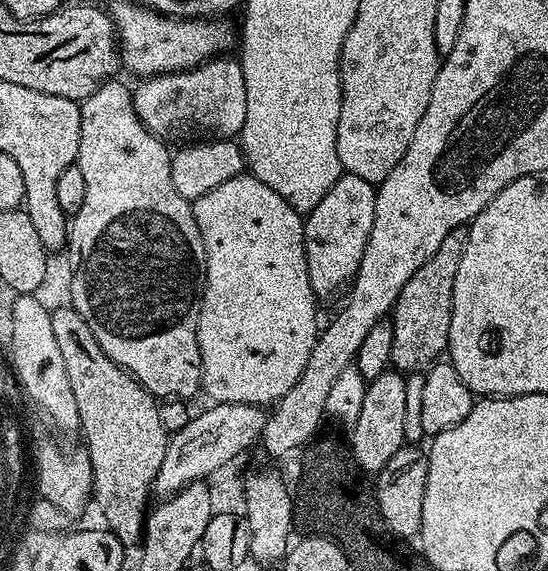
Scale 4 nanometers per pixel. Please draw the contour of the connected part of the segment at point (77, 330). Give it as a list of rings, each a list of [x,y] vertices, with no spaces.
[[[70,305],[54,308],[51,311],[53,333],[57,337],[57,345],[61,345],[61,358],[65,361],[65,370],[69,373],[69,382],[73,389],[73,397],[77,397],[79,425],[82,442],[91,458],[93,473],[93,499],[99,502],[99,511],[103,514],[106,530],[112,531],[124,545],[138,544],[142,540],[149,506],[147,498],[152,498],[153,484],[161,469],[161,461],[165,461],[165,449],[169,433],[165,425],[161,425],[159,403],[155,396],[135,380],[130,373],[117,366],[110,357],[97,345],[97,337],[93,337],[93,329],[85,325],[81,313],[77,313]]]

